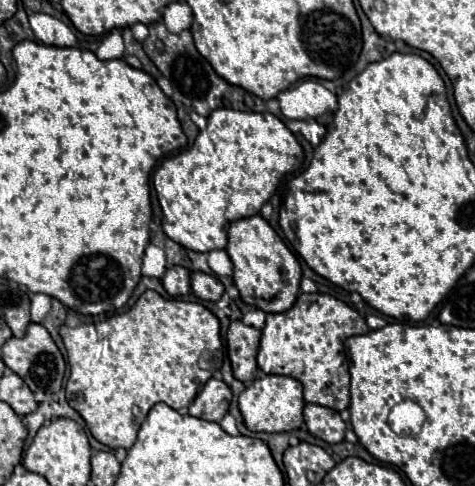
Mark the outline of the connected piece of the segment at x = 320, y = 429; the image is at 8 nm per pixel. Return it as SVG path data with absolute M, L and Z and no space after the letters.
M305 404L303 418L305 418L309 432L329 444L337 444L345 436L347 426L343 418L331 408L325 408L319 404Z

